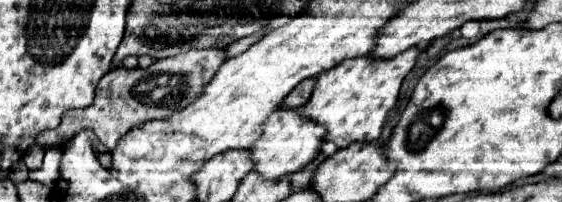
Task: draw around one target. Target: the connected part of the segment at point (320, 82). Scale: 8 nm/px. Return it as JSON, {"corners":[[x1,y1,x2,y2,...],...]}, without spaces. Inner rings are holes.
{"corners":[[411,48,389,60,371,60,367,56,345,60,343,64,323,72,315,80,309,102,299,110,301,118,309,118,317,126,323,126,327,130,323,140,335,142,337,148,347,148,355,140,363,144,377,140,389,110,397,102,401,82,415,66,417,56,419,50]]}

